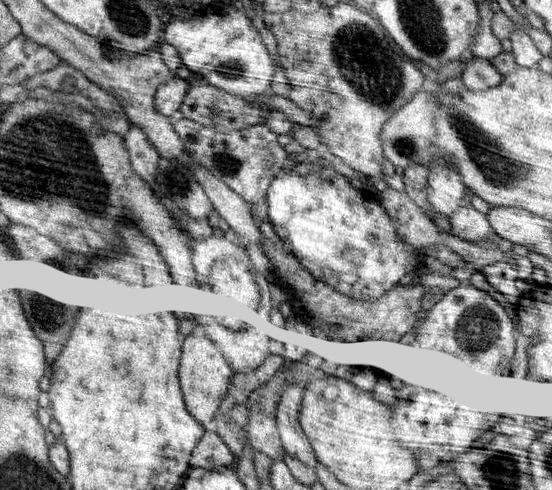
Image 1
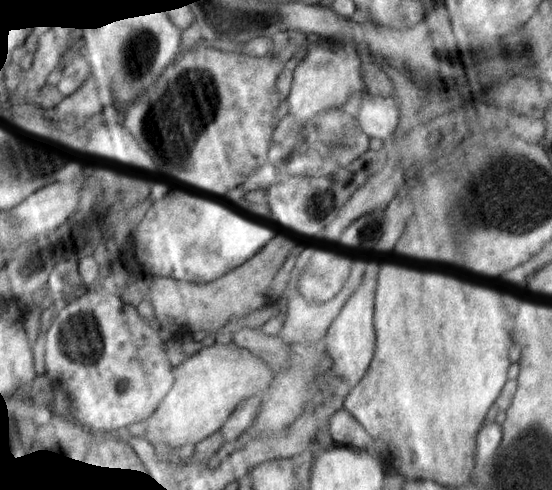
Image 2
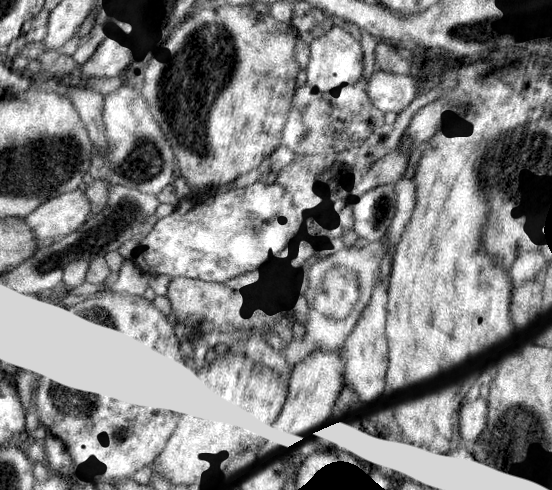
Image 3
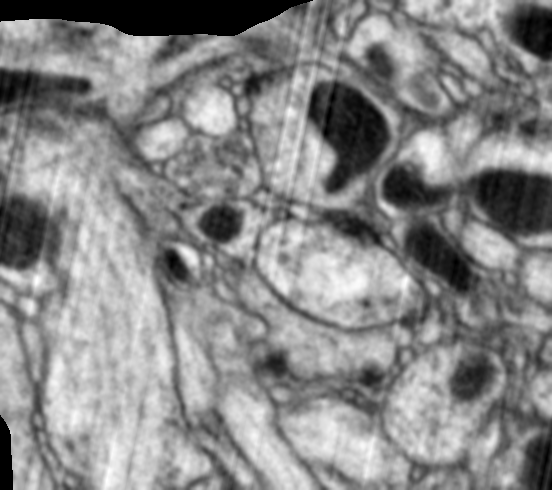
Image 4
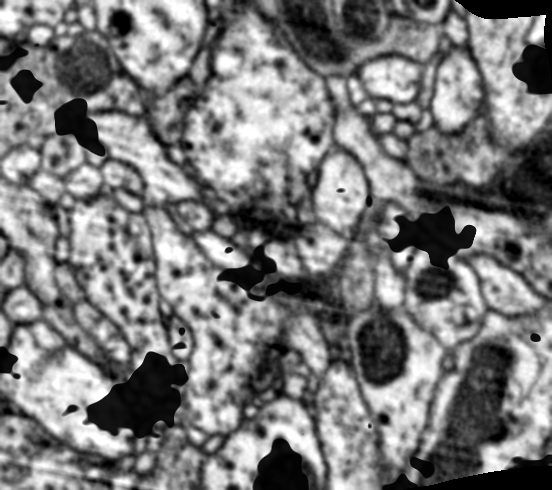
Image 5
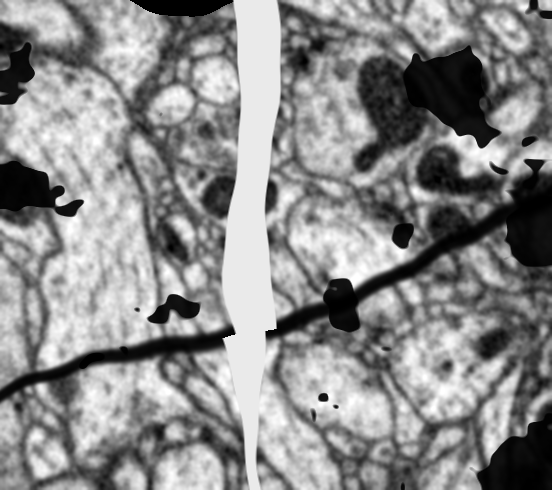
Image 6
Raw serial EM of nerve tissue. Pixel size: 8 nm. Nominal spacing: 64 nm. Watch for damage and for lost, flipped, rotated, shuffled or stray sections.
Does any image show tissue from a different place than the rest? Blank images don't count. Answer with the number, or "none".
5

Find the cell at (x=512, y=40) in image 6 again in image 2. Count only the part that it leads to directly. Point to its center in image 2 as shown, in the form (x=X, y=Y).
(x=55, y=42)

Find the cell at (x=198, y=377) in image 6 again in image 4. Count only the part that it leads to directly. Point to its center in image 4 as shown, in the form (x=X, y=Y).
(x=238, y=473)

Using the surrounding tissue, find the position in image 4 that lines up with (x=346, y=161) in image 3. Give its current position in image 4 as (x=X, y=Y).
(x=203, y=211)

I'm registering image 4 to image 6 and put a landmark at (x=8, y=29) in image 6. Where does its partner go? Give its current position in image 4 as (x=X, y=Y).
(x=8, y=76)

